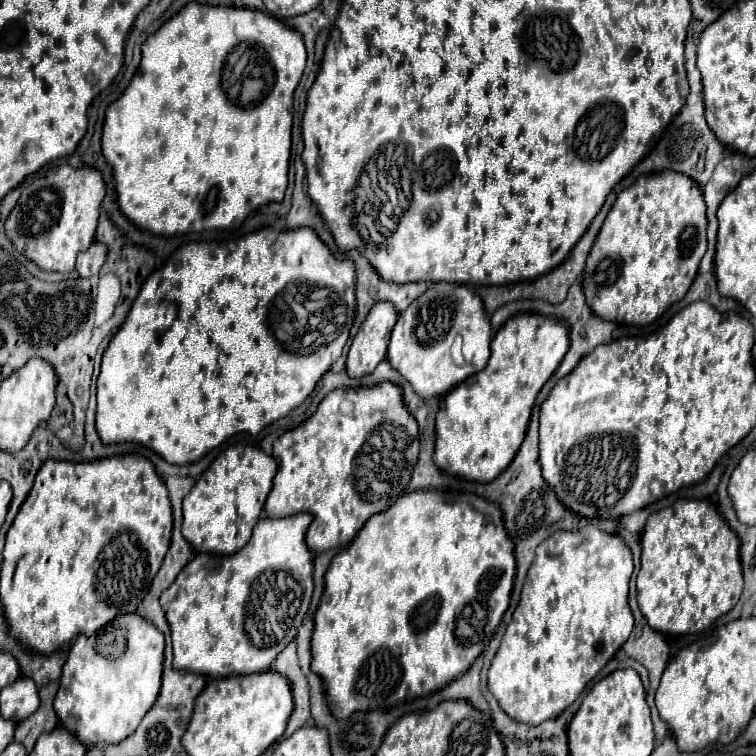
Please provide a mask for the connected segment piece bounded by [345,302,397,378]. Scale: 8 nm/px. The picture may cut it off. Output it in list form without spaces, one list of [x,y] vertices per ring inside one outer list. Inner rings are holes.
[[[379,302],[379,306],[373,306],[371,314],[367,314],[357,336],[353,338],[353,344],[347,354],[345,370],[351,378],[371,374],[375,366],[385,360],[389,336],[395,322],[397,310],[395,306],[391,306],[391,302]]]

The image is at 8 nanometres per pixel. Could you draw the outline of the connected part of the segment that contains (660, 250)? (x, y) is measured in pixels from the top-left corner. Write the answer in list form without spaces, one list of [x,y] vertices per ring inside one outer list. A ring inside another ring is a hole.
[[[675,172],[639,176],[633,186],[625,188],[617,196],[601,226],[599,238],[591,248],[591,254],[587,256],[587,266],[583,272],[583,294],[587,298],[587,306],[591,306],[595,316],[609,322],[623,322],[633,326],[651,324],[671,304],[679,302],[687,294],[699,270],[699,262],[707,250],[705,228],[705,202],[697,182],[691,182],[691,178],[685,174]]]

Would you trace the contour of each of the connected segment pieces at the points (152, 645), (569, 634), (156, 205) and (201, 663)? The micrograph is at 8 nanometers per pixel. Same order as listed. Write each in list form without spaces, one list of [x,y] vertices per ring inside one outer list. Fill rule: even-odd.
[[[123,614],[107,622],[91,636],[77,636],[71,646],[69,658],[63,666],[61,686],[55,696],[55,712],[65,730],[71,730],[79,742],[91,744],[119,744],[131,736],[147,710],[157,700],[161,688],[161,666],[163,666],[163,634],[139,614]]]
[[[585,526],[577,532],[557,530],[535,554],[535,562],[527,572],[529,584],[523,586],[519,606],[487,672],[489,690],[499,706],[523,724],[541,724],[571,706],[633,630],[633,614],[627,604],[633,558],[621,536],[605,534],[597,526]]]
[[[189,2],[171,20],[167,20],[155,34],[151,34],[143,44],[143,60],[133,76],[131,84],[119,100],[115,100],[105,112],[103,124],[103,156],[113,168],[117,204],[121,212],[141,230],[151,234],[175,236],[199,230],[225,230],[237,228],[255,208],[267,202],[281,202],[287,190],[287,172],[291,156],[291,126],[293,126],[293,92],[305,70],[305,44],[303,36],[281,24],[275,16],[251,10],[251,8],[231,8],[231,6],[203,6]]]
[[[295,514],[291,518],[261,518],[255,524],[253,536],[247,542],[247,546],[243,546],[243,550],[239,550],[237,554],[231,556],[213,556],[213,554],[197,554],[175,578],[175,582],[163,592],[161,598],[161,606],[167,614],[167,622],[171,628],[171,638],[173,638],[173,666],[175,670],[189,670],[189,672],[197,672],[203,676],[213,676],[213,678],[223,678],[223,676],[235,676],[235,674],[253,674],[253,672],[263,672],[267,670],[273,660],[277,658],[277,654],[295,638],[305,612],[309,608],[311,602],[311,594],[313,594],[313,554],[307,550],[305,544],[305,532],[311,524],[311,514]]]

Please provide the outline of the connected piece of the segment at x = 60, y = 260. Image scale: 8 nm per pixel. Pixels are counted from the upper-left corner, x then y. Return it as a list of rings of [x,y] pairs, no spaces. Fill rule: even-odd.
[[[69,164],[51,168],[45,176],[35,178],[23,192],[9,218],[5,234],[27,260],[45,272],[75,270],[77,254],[87,250],[95,240],[99,206],[105,196],[101,172],[95,168],[71,168]]]

